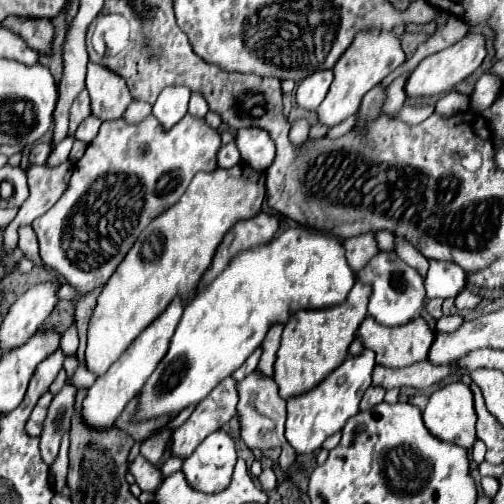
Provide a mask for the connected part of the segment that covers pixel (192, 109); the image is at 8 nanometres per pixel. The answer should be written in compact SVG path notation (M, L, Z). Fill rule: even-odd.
M192 93L190 105L188 105L188 113L194 115L194 117L204 117L208 113L208 103L200 93Z

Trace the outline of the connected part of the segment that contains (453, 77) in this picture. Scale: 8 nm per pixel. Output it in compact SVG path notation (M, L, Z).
M468 33L464 39L460 39L452 47L420 61L420 65L414 69L414 73L410 73L410 79L406 83L406 95L408 97L432 97L432 95L446 93L456 83L460 83L468 75L472 75L484 61L484 57L486 57L486 37L480 33Z

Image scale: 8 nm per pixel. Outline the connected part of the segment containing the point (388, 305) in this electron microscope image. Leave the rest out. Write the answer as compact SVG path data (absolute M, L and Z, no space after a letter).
M380 251L360 273L356 273L356 277L362 283L372 285L372 289L374 289L370 303L368 303L368 315L376 323L386 325L386 327L400 327L418 317L418 313L424 305L424 299L426 299L424 279L404 261L400 261L396 253Z

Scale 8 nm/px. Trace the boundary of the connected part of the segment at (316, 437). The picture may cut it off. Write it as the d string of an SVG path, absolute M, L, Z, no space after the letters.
M364 349L356 357L348 357L338 369L334 369L322 383L310 389L306 395L288 399L288 419L286 419L286 439L298 455L310 455L322 447L326 437L340 431L346 421L358 413L360 399L370 387L374 355L370 349Z

